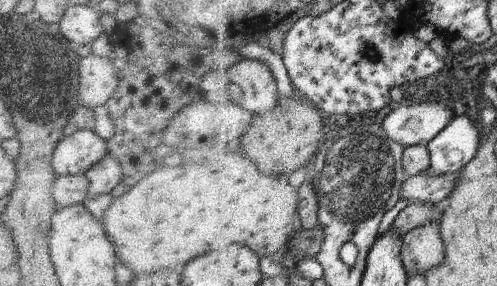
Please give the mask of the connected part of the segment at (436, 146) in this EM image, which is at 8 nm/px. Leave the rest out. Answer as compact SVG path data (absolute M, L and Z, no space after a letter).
M468 114L453 121L429 144L432 157L431 174L462 172L476 156L480 142L478 128Z

